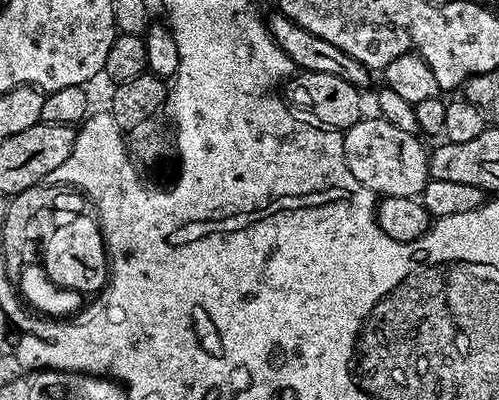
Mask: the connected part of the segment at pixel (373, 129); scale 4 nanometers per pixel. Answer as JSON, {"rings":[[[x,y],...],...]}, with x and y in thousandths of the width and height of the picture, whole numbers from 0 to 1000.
{"rings":[[[731,290],[717,310],[687,328],[689,388],[693,410],[723,465],[741,470],[747,485],[780,495],[782,490],[814,490],[840,495],[858,458],[860,378],[840,353],[836,338],[806,330],[806,320],[790,320],[772,295]]]}

